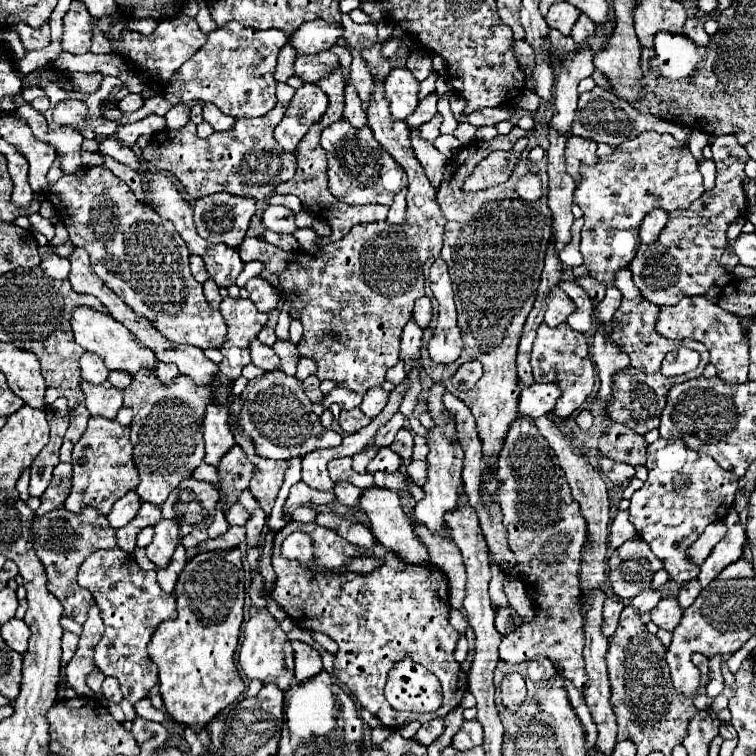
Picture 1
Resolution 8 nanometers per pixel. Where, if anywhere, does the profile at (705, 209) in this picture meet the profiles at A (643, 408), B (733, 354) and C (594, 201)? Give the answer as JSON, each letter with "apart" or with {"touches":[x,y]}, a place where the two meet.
{"A":{"touches":[640,290]},"B":{"touches":[681,299]},"C":{"touches":[689,205]}}

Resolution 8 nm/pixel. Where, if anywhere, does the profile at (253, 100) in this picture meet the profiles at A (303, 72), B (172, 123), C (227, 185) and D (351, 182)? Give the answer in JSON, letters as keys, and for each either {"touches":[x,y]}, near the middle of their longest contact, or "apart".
{"A":"apart","B":{"touches":[184,103]},"C":{"touches":[257,116]},"D":"apart"}

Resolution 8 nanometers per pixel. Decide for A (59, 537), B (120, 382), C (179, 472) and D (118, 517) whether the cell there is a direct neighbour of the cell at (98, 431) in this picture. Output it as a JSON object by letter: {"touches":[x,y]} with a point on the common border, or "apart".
{"A":{"touches":[83,508]},"B":"apart","C":{"touches":[132,458]},"D":{"touches":[118,499]}}

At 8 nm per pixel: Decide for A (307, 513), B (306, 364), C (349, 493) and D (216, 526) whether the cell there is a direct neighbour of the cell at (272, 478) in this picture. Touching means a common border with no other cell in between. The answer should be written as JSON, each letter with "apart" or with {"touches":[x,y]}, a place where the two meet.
{"A":"apart","B":"apart","C":"apart","D":"apart"}

